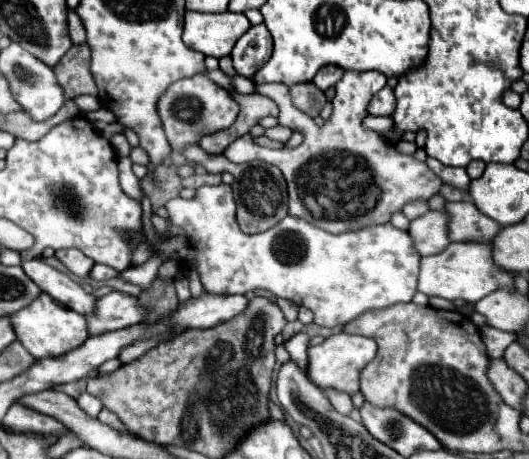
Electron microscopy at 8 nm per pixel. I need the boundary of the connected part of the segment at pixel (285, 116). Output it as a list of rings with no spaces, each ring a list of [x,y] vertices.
[[[345,72],[345,76],[337,82],[333,114],[323,126],[317,126],[307,114],[293,106],[285,84],[259,84],[257,92],[277,102],[279,124],[299,130],[303,134],[303,144],[293,150],[271,150],[257,146],[251,134],[245,134],[225,150],[225,156],[237,164],[251,160],[275,164],[287,180],[289,214],[299,216],[331,234],[387,224],[391,214],[399,212],[405,204],[415,200],[427,202],[441,190],[443,182],[427,168],[425,162],[397,152],[395,146],[385,144],[377,132],[363,128],[361,120],[367,116],[367,104],[385,84],[387,78],[381,72]]]

